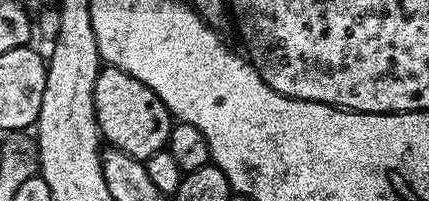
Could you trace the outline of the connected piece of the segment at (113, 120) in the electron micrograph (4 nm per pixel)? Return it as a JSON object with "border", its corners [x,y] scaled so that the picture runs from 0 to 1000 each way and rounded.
{"border":[[[238,333],[226,363],[217,522],[226,552],[226,632],[242,692],[280,756],[338,801],[345,776],[378,751],[392,721],[394,657],[408,612],[389,527],[333,408],[305,388],[275,338]]]}

